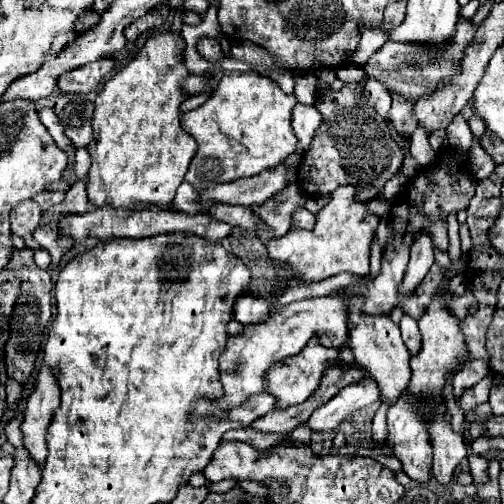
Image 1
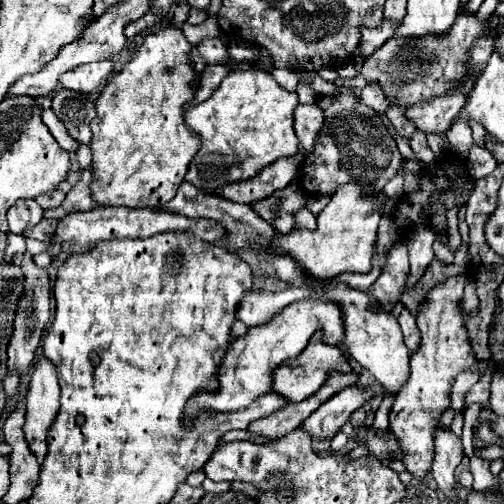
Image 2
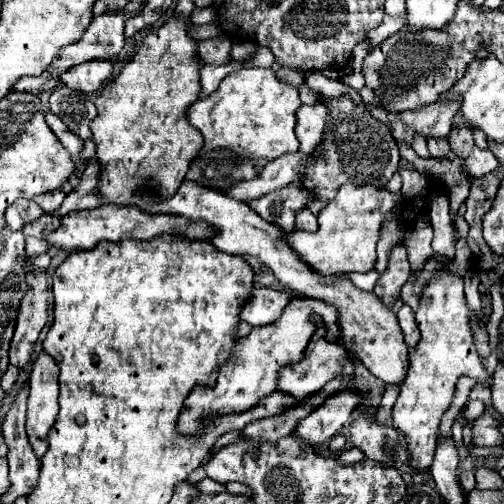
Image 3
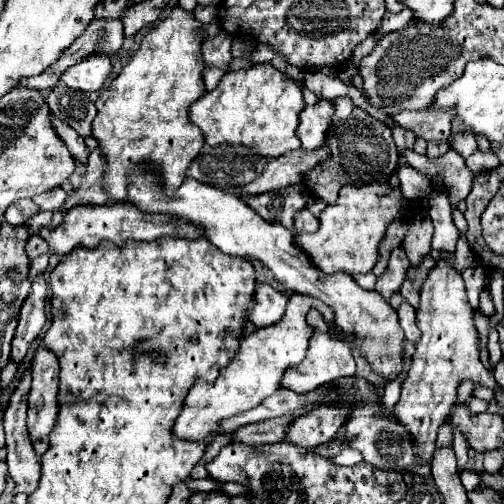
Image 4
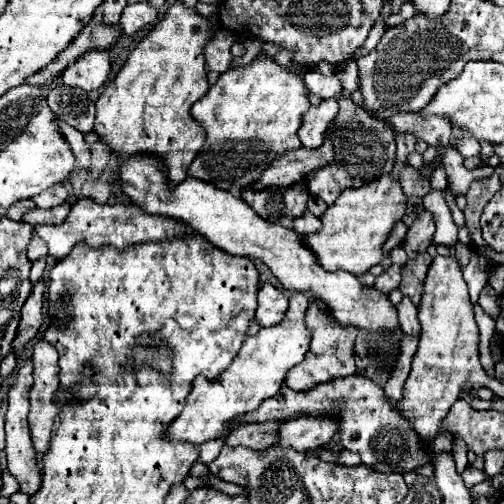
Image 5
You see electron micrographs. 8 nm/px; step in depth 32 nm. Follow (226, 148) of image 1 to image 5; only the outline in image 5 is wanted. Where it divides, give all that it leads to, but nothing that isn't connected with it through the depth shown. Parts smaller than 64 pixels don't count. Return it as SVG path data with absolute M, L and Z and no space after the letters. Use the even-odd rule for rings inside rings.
M256 58L250 66L226 70L190 110L206 130L206 144L190 164L188 176L228 192L252 184L272 160L302 146L296 132L308 106L304 78L280 68L272 58Z

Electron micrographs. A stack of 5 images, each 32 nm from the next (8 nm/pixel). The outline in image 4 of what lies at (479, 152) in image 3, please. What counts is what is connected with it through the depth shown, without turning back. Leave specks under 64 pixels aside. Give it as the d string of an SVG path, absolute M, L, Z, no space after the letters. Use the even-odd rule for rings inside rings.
M477 150L465 160L466 167L474 173L485 170L492 171L500 165L496 155L491 151L488 153Z

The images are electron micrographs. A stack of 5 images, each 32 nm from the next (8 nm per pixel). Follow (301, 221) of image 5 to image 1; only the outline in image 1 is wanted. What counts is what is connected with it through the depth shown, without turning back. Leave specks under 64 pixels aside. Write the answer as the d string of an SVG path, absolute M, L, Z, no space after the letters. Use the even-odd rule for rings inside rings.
M300 208L300 210L296 210L294 214L292 214L292 226L294 228L312 228L312 224L314 224L314 214L310 214L306 208Z

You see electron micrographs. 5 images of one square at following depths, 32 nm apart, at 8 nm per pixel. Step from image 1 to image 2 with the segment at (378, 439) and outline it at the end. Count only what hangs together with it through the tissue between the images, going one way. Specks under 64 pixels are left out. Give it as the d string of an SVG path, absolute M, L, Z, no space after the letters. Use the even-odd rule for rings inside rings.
M390 396L388 400L382 400L382 404L380 404L380 408L376 410L376 418L374 418L374 428L378 430L378 432L386 431L389 428L389 412L390 408L392 408L392 402L394 402L394 398Z

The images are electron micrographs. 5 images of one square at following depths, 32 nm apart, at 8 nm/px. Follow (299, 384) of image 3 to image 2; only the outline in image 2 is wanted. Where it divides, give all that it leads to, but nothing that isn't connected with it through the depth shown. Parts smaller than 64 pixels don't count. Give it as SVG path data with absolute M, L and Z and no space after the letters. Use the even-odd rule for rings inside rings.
M314 336L314 340L308 342L308 346L304 348L304 352L294 358L288 360L280 366L276 366L272 370L272 392L276 392L278 396L282 396L286 402L302 402L308 396L312 396L328 378L330 370L340 370L340 372L350 372L350 362L342 360L342 348L332 348L328 344L324 344L320 340L320 336Z

